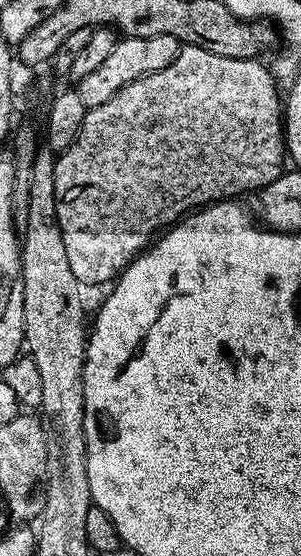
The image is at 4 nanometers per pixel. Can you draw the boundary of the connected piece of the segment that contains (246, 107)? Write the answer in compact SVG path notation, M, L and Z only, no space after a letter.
M182 45L176 59L168 63L160 71L147 77L128 83L108 103L100 103L100 107L86 110L86 118L80 127L80 135L67 149L57 154L54 163L54 178L56 179L56 219L64 239L64 251L68 253L68 264L72 267L72 275L76 275L78 284L83 287L102 285L111 282L139 253L143 252L167 227L179 222L191 211L197 211L215 201L237 198L238 193L248 189L260 191L268 183L272 183L284 172L284 101L278 97L279 86L269 68L261 65L261 60L244 57L225 57L212 55L200 47Z

